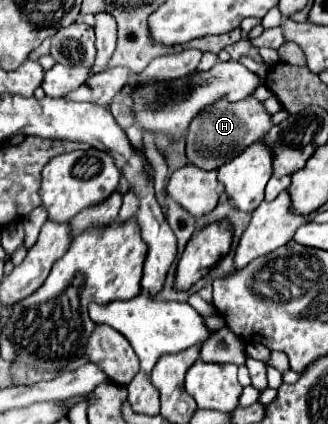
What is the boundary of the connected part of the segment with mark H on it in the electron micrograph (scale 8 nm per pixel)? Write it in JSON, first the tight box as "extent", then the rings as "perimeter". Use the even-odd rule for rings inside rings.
{"extent":[187,96,273,170],"perimeter":[[[247,96],[239,102],[227,102],[221,98],[219,102],[215,102],[215,106],[201,110],[191,120],[191,126],[187,130],[187,160],[199,166],[201,170],[221,168],[225,162],[239,156],[247,146],[261,140],[271,126],[273,124],[271,124],[269,112],[253,96]],[[219,148],[225,148],[225,150],[219,150]]]}

